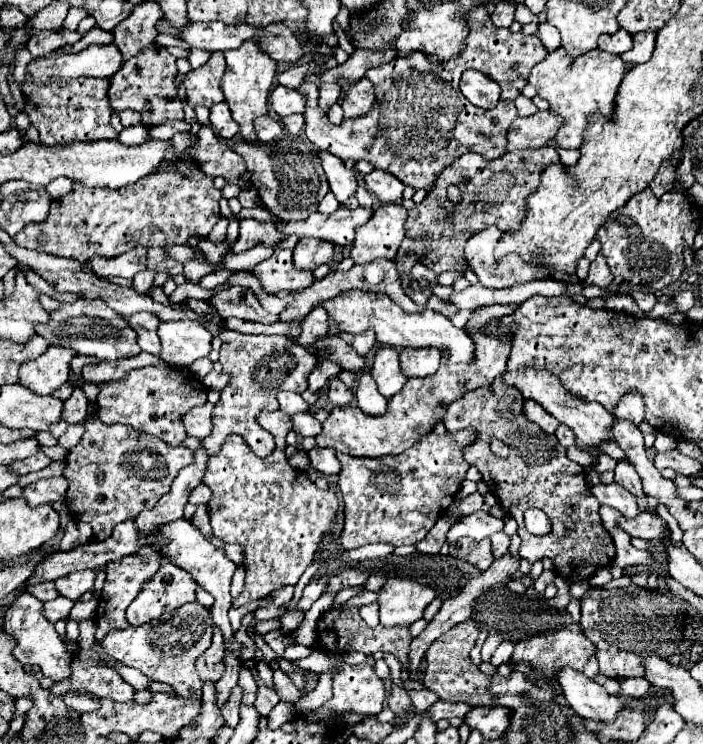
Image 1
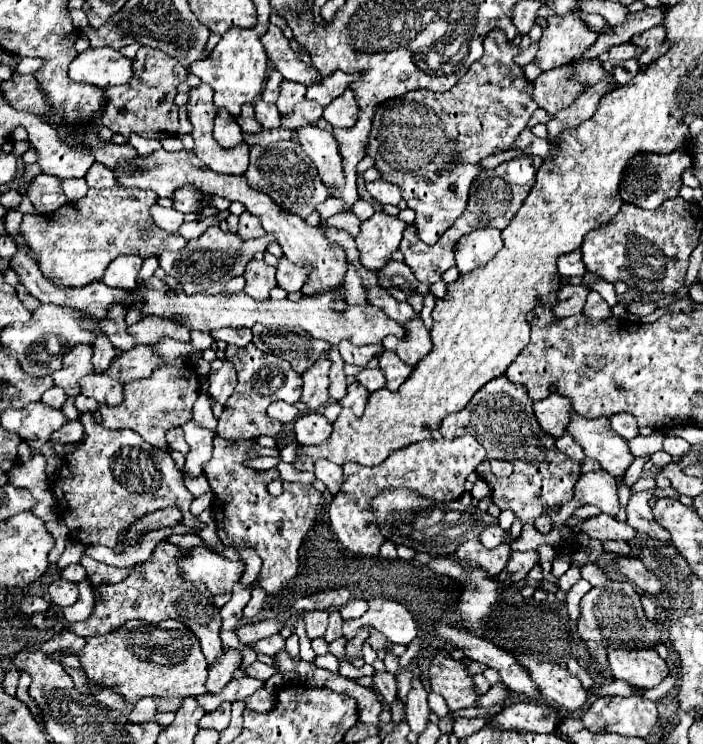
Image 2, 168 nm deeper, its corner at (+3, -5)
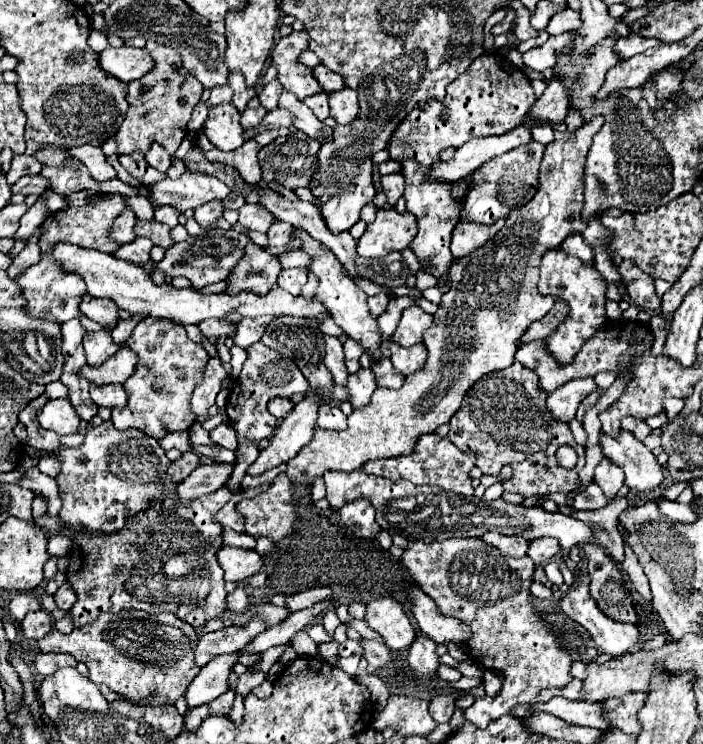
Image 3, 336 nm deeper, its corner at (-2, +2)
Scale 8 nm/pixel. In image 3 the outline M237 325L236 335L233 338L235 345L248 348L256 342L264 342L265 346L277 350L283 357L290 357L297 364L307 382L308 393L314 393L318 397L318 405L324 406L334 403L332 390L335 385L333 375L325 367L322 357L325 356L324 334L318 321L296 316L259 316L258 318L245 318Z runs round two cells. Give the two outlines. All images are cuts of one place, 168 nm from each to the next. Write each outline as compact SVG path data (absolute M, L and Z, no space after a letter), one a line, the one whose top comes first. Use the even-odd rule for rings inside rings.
M259 316L258 318L245 318L237 325L236 335L233 338L235 345L248 348L251 344L260 342L266 327L269 326L276 316Z
M281 316L277 317L263 334L261 341L265 346L277 350L283 357L290 357L297 364L307 382L309 382L308 393L314 393L318 397L318 405L324 406L334 403L332 390L335 385L333 375L325 367L322 357L325 356L324 334L318 321L305 317Z

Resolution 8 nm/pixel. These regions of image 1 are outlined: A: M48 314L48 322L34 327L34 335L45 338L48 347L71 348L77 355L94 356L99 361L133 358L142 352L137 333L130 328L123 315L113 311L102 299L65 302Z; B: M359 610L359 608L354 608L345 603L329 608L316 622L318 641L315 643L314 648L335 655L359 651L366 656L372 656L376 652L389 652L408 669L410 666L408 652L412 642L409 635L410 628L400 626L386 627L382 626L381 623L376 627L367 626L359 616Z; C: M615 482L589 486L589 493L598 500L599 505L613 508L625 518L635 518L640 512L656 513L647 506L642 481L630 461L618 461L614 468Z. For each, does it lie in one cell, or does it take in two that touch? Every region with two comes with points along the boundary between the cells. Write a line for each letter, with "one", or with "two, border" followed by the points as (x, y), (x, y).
A: one
B: one
C: two, border (615, 482), (622, 485), (634, 497), (637, 501), (637, 508), (640, 511)

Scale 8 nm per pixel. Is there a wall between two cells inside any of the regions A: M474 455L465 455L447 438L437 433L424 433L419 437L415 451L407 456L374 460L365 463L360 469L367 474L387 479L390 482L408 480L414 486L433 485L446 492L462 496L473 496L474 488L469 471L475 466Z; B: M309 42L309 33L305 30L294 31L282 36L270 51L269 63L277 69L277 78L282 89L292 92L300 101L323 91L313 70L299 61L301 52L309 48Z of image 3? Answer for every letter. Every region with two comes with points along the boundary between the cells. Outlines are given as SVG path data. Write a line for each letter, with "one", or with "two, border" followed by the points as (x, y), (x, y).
A: one
B: one

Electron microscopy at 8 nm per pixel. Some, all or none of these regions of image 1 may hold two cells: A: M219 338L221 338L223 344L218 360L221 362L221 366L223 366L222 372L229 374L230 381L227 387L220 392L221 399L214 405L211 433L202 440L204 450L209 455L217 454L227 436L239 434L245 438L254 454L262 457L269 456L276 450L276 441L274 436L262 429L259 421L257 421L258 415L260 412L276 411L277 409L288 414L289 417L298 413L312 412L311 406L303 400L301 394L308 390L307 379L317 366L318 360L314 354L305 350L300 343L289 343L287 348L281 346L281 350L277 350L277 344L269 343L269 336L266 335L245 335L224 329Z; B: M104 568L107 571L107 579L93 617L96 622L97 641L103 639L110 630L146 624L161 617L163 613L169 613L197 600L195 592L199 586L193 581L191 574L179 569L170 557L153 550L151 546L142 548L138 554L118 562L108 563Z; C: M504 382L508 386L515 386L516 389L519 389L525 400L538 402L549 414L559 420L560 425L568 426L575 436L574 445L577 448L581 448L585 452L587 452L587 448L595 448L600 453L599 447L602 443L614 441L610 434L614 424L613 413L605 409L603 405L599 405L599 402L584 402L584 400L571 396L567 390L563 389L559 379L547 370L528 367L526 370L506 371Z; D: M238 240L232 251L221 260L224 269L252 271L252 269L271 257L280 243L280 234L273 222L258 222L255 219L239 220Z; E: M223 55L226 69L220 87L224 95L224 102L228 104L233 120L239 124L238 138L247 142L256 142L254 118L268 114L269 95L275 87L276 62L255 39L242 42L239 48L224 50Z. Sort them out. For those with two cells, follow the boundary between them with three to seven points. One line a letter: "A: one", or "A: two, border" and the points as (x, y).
A: two, border (300, 394), (295, 391), (282, 390), (276, 395), (276, 402), (279, 408)
B: two, border (162, 554), (158, 569), (126, 607), (125, 616), (129, 624)
C: one
D: two, border (274, 248), (264, 244), (257, 244), (237, 253), (232, 251)
E: one

